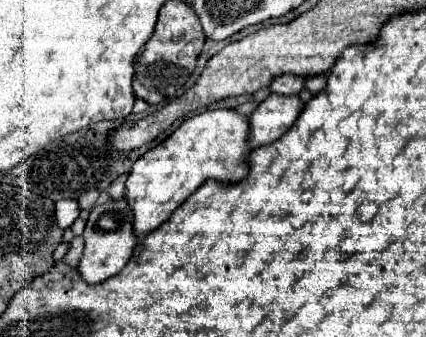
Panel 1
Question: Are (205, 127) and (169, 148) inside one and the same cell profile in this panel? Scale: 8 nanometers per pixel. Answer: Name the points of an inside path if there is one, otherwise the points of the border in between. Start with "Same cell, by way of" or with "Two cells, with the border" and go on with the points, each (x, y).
Same cell, by way of (195, 128), (185, 142)

